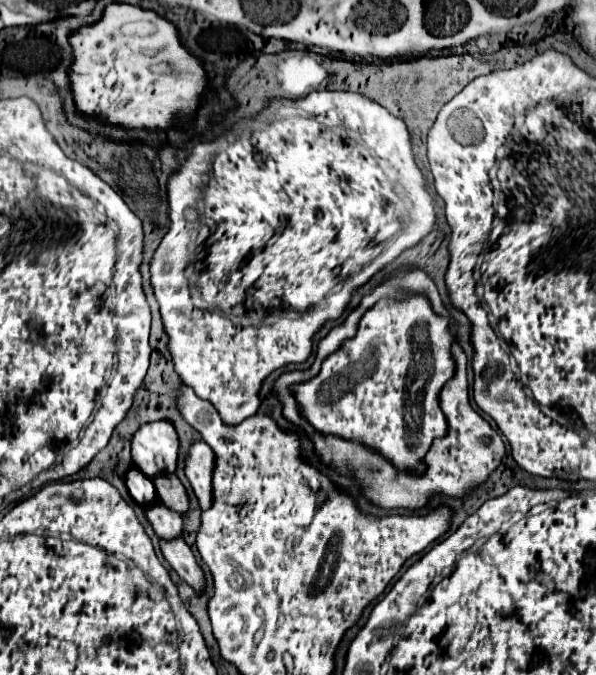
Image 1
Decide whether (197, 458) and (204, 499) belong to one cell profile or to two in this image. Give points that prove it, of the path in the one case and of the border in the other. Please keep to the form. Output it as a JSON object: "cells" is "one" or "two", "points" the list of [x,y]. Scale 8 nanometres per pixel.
{"cells":"one","points":[[205,493]]}

